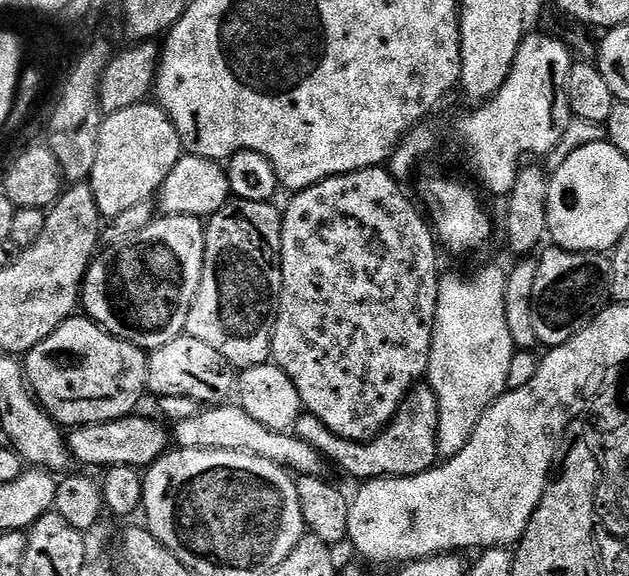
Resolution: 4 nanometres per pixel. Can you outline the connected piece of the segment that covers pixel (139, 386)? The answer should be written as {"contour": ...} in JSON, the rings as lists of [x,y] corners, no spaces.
{"contour":[[[87,316],[67,318],[22,358],[37,402],[62,428],[127,418],[148,389],[148,354],[106,332]]]}

